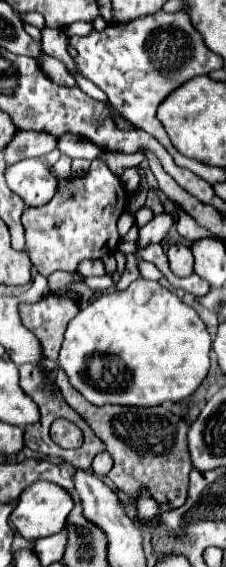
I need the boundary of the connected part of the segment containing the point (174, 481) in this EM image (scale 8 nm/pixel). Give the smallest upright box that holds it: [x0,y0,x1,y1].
[56,372,192,508]

